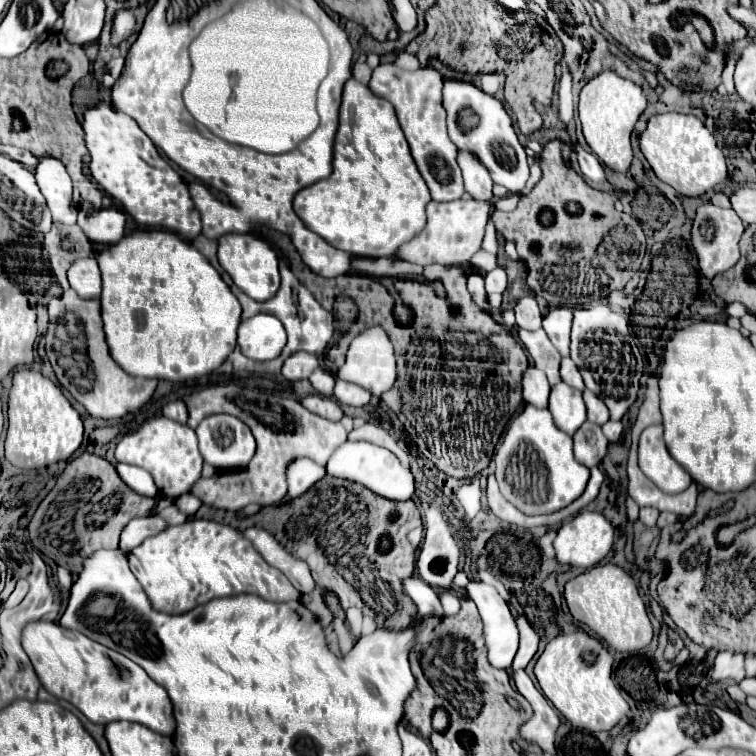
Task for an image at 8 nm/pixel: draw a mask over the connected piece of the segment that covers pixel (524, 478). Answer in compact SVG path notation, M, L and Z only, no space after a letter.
M527 404L523 412L511 422L503 438L523 438L523 442L531 446L531 454L539 454L539 458L543 458L543 466L547 466L547 486L543 486L543 490L539 490L539 466L531 466L531 462L527 462L523 446L519 446L519 450L511 450L511 458L507 458L507 466L503 466L503 470L495 470L501 494L523 514L549 514L561 510L585 490L589 468L575 460L573 438L555 426L549 410Z

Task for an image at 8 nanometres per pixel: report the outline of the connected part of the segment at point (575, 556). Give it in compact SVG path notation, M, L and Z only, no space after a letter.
M581 510L573 520L565 522L559 528L557 538L553 540L553 548L555 548L555 556L559 564L577 566L577 568L593 568L609 554L613 540L615 540L615 528L601 512Z

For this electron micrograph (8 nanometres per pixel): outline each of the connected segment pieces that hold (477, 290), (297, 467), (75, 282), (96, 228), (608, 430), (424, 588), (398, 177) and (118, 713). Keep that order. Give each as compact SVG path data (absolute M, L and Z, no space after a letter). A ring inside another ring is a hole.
M469 268L469 274L467 274L467 288L473 296L473 300L489 312L489 306L487 306L487 300L485 300L485 288L483 288L483 276L475 270L475 268Z
M299 458L287 468L287 482L289 482L289 498L297 498L305 494L315 482L325 476L325 468L309 462L309 458Z
M95 258L75 260L67 272L71 288L81 298L99 298L101 296L101 272Z
M115 206L107 210L97 210L91 214L85 214L77 220L77 224L83 228L87 238L95 244L115 244L123 236L125 228L125 214L117 210Z
M607 420L607 422L603 424L603 434L607 436L609 442L617 442L619 436L621 436L621 432L623 432L623 424L621 424L621 422Z
M407 578L405 582L405 592L411 596L411 600L417 604L419 610L419 618L431 618L431 616L443 616L443 606L439 602L437 592L425 584L419 578Z
M349 78L343 88L343 104L339 112L339 130L335 136L335 154L333 154L333 172L327 180L319 180L297 192L293 200L295 214L303 224L325 238L331 246L351 252L361 258L387 258L395 250L411 240L425 226L425 206L431 200L427 184L423 182L409 144L403 136L403 130L397 122L395 110L385 98L375 96L365 84Z
M45 620L31 622L23 628L23 650L31 658L41 684L53 696L79 708L91 722L105 726L115 720L127 720L143 724L163 736L175 732L173 704L167 692L153 682L141 666L119 652L105 648L75 630L67 630L57 622Z

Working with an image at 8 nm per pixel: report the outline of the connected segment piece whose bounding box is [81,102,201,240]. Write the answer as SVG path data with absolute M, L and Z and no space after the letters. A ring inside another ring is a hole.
M99 102L85 110L81 126L91 156L89 172L125 214L129 214L137 224L171 230L187 240L201 234L201 218L191 202L187 186L169 162L161 158L155 144L131 116L119 112L111 102Z

